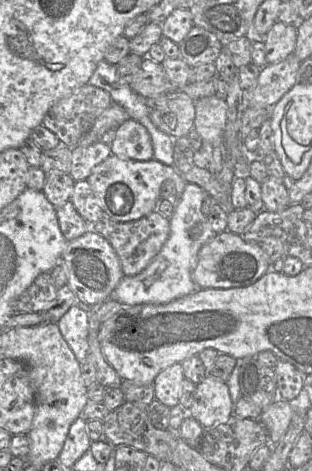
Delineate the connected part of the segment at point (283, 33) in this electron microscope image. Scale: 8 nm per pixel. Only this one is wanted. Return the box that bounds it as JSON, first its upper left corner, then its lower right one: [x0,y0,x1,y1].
[264,21,296,64]

